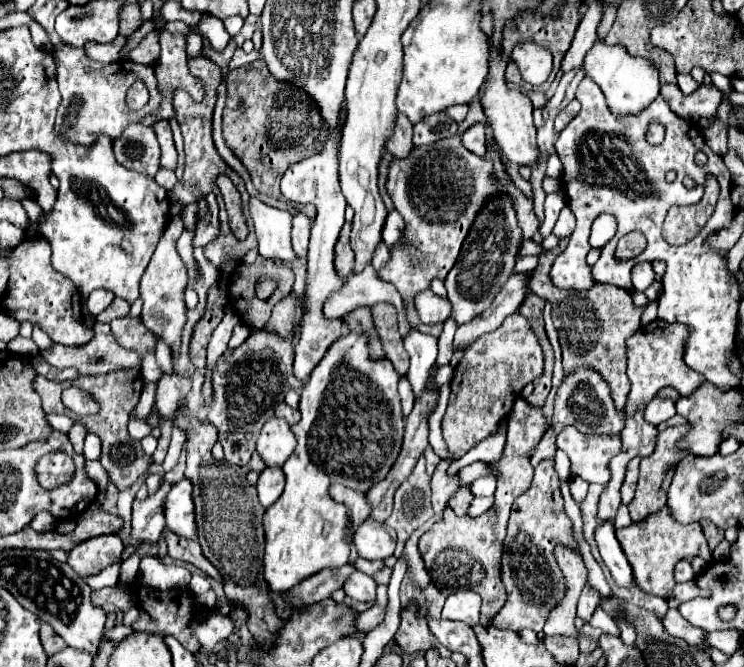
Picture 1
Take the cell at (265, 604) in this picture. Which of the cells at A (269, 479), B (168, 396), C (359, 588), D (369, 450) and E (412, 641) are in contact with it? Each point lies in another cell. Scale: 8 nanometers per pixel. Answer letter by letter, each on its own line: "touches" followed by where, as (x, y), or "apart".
A: touches (258, 498)
B: touches (176, 410)
C: apart
D: touches (263, 551)
E: apart

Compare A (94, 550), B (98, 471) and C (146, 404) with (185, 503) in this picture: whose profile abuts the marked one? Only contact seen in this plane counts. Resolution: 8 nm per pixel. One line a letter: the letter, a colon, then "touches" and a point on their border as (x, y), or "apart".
A: apart
B: apart
C: apart

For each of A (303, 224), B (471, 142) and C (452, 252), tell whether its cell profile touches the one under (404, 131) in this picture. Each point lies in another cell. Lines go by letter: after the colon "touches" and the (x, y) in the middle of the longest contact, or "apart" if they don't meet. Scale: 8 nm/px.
A: apart
B: apart
C: touches (407, 155)

